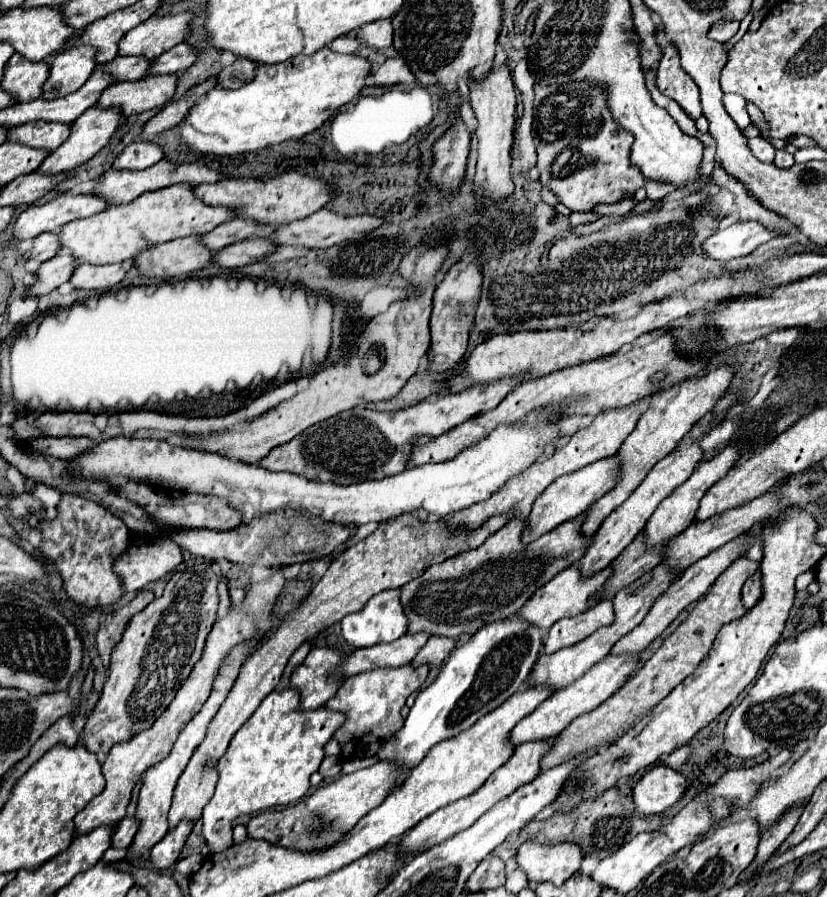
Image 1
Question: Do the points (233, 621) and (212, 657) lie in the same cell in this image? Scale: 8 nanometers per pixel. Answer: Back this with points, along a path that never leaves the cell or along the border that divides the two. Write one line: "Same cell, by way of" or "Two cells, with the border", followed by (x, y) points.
Same cell, by way of (225, 639)

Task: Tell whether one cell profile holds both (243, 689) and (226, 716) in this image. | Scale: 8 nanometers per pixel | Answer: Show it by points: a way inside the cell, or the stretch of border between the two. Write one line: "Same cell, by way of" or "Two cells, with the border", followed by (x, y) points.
Same cell, by way of (238, 705)

